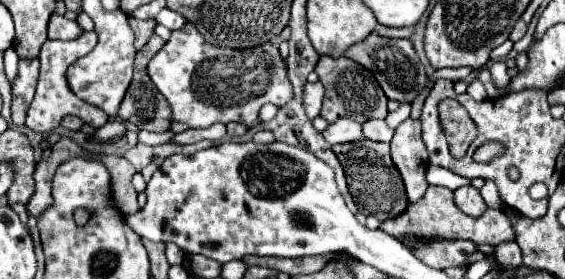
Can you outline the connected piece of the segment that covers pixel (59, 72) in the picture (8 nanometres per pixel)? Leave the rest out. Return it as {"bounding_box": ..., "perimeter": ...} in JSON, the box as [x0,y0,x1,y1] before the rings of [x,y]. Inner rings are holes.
{"bounding_box":[26,31,108,133],"perimeter":[[[84,31],[80,37],[76,37],[76,41],[46,41],[42,45],[42,51],[40,51],[40,77],[38,77],[38,87],[36,87],[36,95],[34,95],[34,101],[28,109],[28,117],[26,117],[26,127],[32,129],[32,131],[38,131],[38,133],[48,133],[52,129],[56,129],[62,121],[64,115],[76,115],[80,117],[84,123],[88,125],[94,125],[94,127],[102,127],[106,121],[108,121],[108,115],[100,109],[100,107],[94,107],[82,99],[78,99],[68,83],[66,83],[66,67],[84,57],[86,53],[90,53],[94,47],[96,47],[96,33],[94,31]]]}

